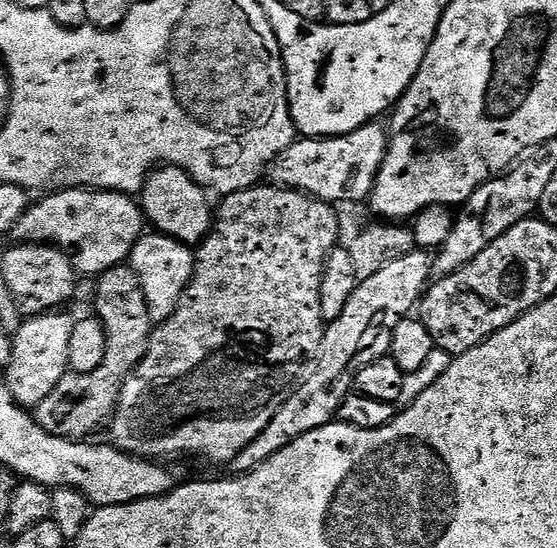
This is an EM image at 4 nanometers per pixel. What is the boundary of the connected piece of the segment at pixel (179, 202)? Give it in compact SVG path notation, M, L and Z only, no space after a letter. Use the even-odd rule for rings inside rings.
M161 165L144 176L139 187L139 206L144 218L154 223L162 235L169 235L180 243L199 244L212 228L213 209L201 184L191 178L182 167Z

